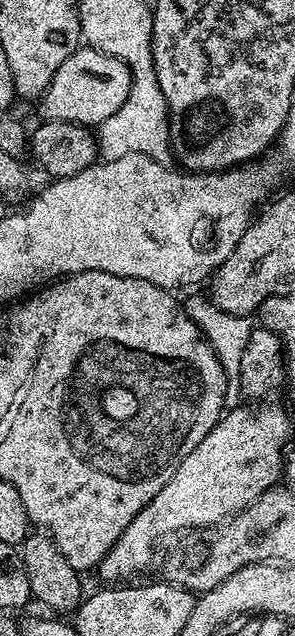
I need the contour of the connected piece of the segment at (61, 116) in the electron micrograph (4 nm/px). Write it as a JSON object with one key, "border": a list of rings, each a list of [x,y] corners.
{"border":[[[79,47],[75,53],[68,55],[68,59],[64,59],[64,63],[60,63],[60,71],[56,71],[52,83],[40,99],[42,113],[46,116],[43,118],[54,123],[97,127],[124,107],[129,90],[130,72],[124,62],[104,51]]]}

